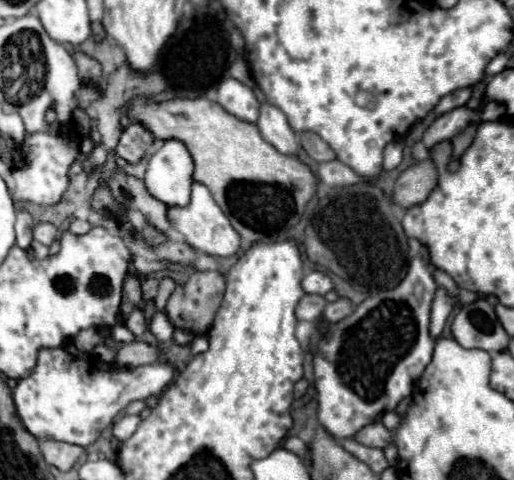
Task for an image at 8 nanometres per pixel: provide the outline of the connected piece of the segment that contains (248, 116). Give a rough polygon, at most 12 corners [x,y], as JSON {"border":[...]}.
{"border":[[237,79],[217,87],[217,103],[241,121],[257,123],[259,101]]}

